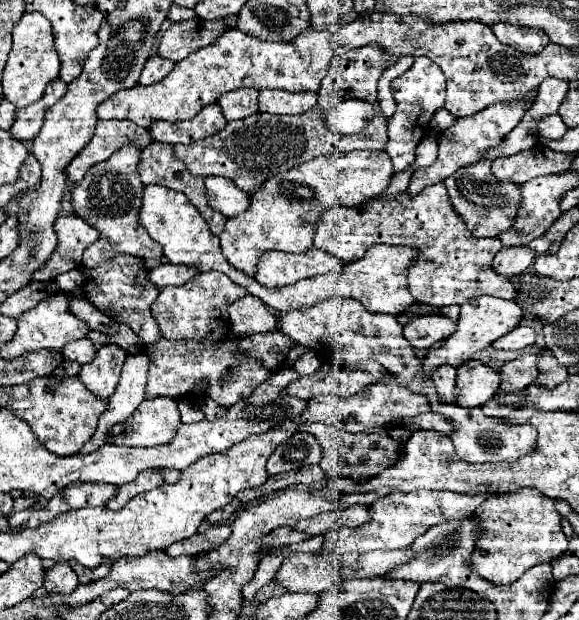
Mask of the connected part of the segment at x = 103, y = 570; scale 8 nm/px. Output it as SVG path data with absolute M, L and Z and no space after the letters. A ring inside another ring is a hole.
M68 561L68 563L70 563L70 567L78 573L78 581L80 581L82 585L94 583L94 581L98 581L98 579L102 579L102 577L106 577L106 575L110 573L110 563L108 563L108 561L104 561L102 565L94 567L94 569L88 569L88 567L80 565L78 561Z

